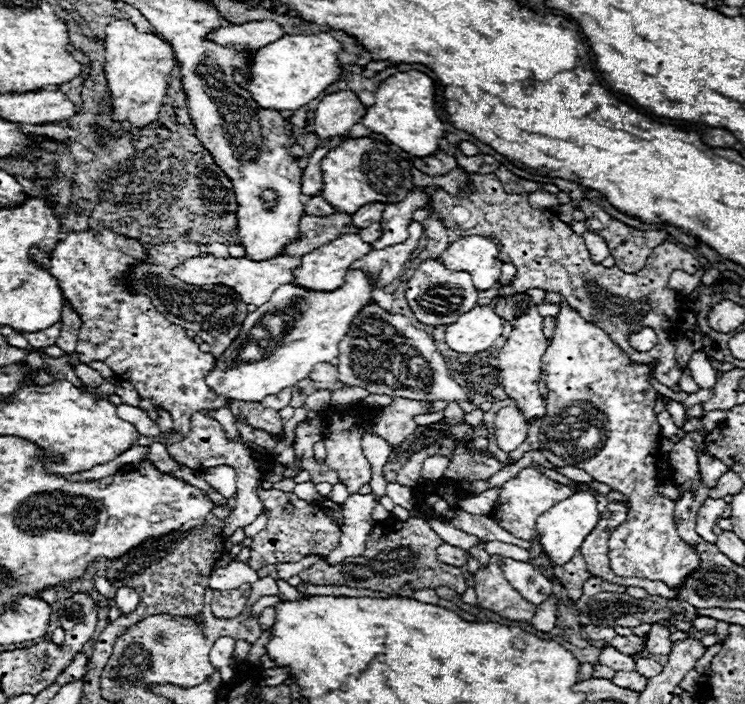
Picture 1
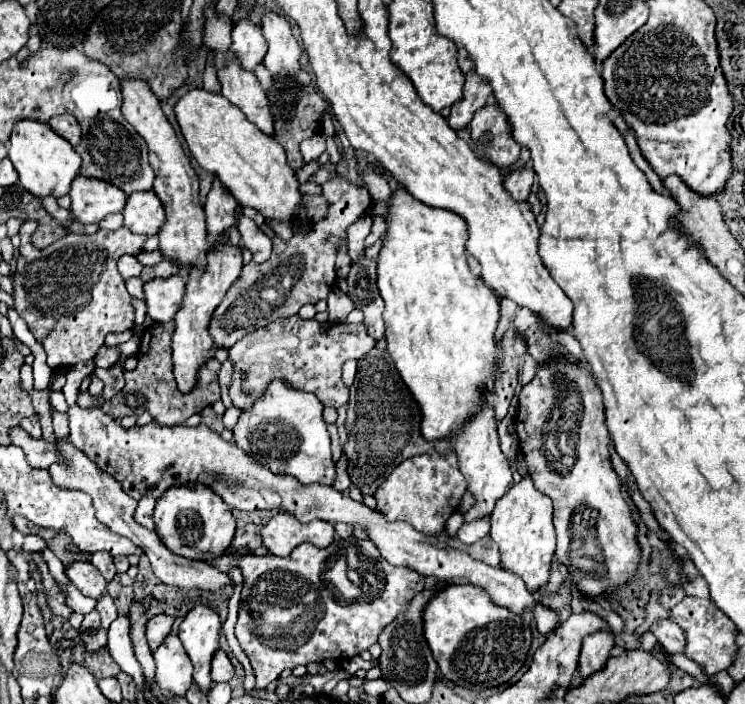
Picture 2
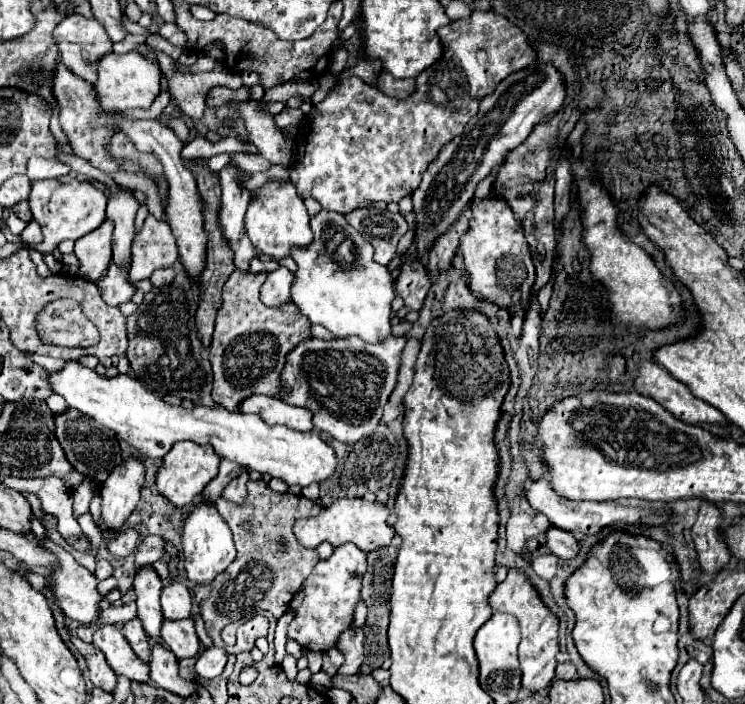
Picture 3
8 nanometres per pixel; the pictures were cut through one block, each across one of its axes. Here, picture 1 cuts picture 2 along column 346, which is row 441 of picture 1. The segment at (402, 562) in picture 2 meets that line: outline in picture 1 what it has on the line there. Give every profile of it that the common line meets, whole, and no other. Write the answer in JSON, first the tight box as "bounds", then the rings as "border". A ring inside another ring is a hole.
{"bounds":[494,406,530,452],"border":[[[506,406],[494,418],[494,442],[500,450],[512,452],[526,440],[528,426],[530,422],[516,406]]]}

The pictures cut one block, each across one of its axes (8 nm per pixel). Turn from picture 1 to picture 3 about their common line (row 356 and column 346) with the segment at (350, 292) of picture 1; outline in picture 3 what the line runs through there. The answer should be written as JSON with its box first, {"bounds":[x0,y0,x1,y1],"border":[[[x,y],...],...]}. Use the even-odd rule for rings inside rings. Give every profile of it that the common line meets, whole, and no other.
{"bounds":[292,210,394,342],"border":[[[320,210],[310,218],[310,228],[314,232],[314,242],[310,246],[294,246],[292,258],[298,266],[294,272],[292,300],[298,310],[312,322],[328,328],[334,336],[360,336],[366,342],[380,342],[390,334],[390,304],[394,300],[394,284],[386,266],[374,262],[372,246],[366,242],[342,214],[332,210]]]}

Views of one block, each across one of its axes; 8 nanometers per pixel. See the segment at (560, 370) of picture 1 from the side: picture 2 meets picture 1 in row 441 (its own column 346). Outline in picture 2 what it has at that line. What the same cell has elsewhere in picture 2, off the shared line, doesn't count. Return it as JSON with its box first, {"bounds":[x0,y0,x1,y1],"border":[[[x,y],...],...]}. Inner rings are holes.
{"bounds":[208,540,424,688],"border":[[[344,540],[340,542],[340,544],[332,544],[332,546],[328,546],[328,548],[314,548],[312,544],[302,544],[302,546],[296,546],[294,548],[294,552],[288,556],[288,558],[280,558],[280,556],[272,556],[272,554],[268,554],[268,556],[256,556],[256,554],[246,554],[246,556],[232,556],[232,554],[222,554],[222,556],[218,556],[218,558],[214,558],[214,560],[210,560],[208,564],[217,568],[221,572],[228,573],[232,566],[236,566],[236,568],[240,568],[242,570],[242,576],[244,576],[244,584],[242,584],[242,596],[240,596],[240,610],[238,610],[238,622],[236,622],[236,638],[238,638],[238,642],[240,642],[240,646],[242,646],[242,650],[246,652],[246,656],[250,658],[250,664],[252,664],[252,668],[254,668],[254,676],[256,676],[256,686],[258,688],[266,688],[270,682],[274,682],[278,676],[280,676],[280,672],[284,670],[284,668],[294,668],[294,666],[298,666],[298,664],[308,664],[308,662],[322,662],[324,658],[332,658],[332,660],[342,660],[342,658],[352,658],[352,656],[358,656],[362,650],[366,650],[368,646],[372,646],[374,642],[376,642],[376,638],[378,638],[378,634],[380,634],[380,630],[382,630],[382,626],[386,626],[390,620],[394,620],[394,616],[398,614],[398,612],[402,612],[406,606],[408,606],[408,602],[410,602],[410,598],[414,596],[414,594],[418,594],[420,590],[424,590],[424,576],[422,574],[418,574],[416,570],[408,570],[408,568],[400,568],[400,566],[392,566],[392,564],[388,564],[380,554],[378,554],[378,550],[374,550],[374,544],[364,544],[364,548],[366,550],[360,550],[362,554],[368,554],[368,556],[362,556],[360,558],[360,564],[362,564],[362,570],[356,570],[358,572],[358,576],[360,576],[360,596],[358,598],[354,598],[354,600],[346,600],[340,592],[338,592],[338,588],[330,582],[330,580],[326,580],[326,572],[332,568],[332,564],[342,556],[344,560],[348,558],[348,548],[350,548],[350,544],[346,544]],[[298,598],[298,600],[296,600]],[[286,600],[290,600],[290,602],[286,602]],[[270,602],[274,602],[274,604],[280,604],[280,606],[300,606],[302,610],[310,610],[310,622],[302,622],[302,634],[298,636],[298,640],[296,640],[296,636],[288,636],[288,644],[286,646],[266,646],[266,636],[264,636],[264,632],[262,632],[262,626],[260,626],[260,622],[262,622],[262,618],[260,618],[260,614],[262,614],[262,604],[270,604]],[[254,616],[256,616],[256,634],[254,634]],[[258,636],[264,636],[264,642],[258,642]]]}

